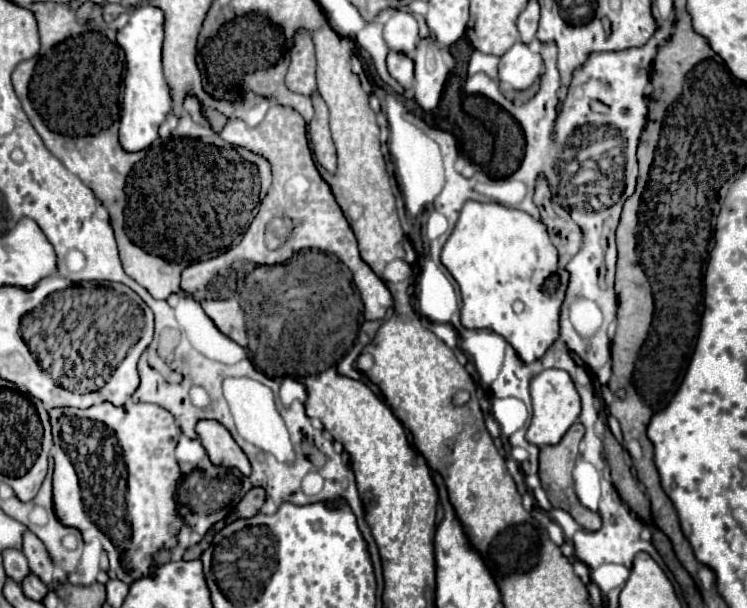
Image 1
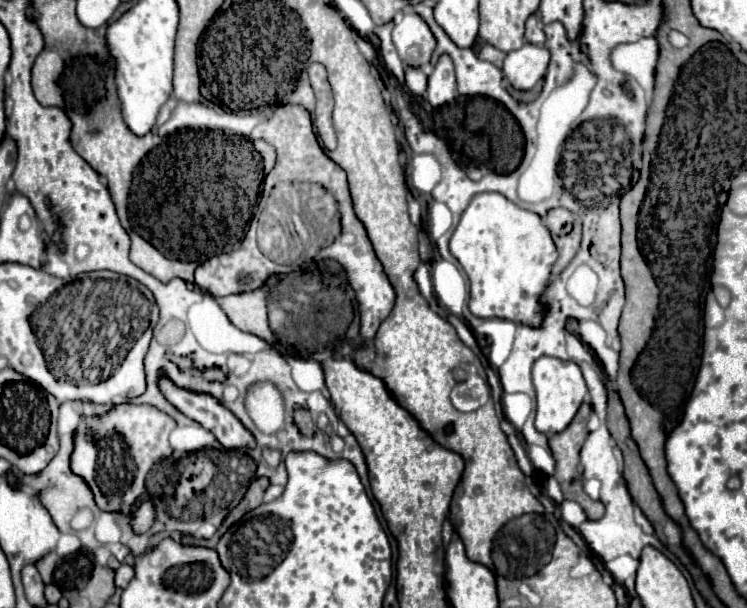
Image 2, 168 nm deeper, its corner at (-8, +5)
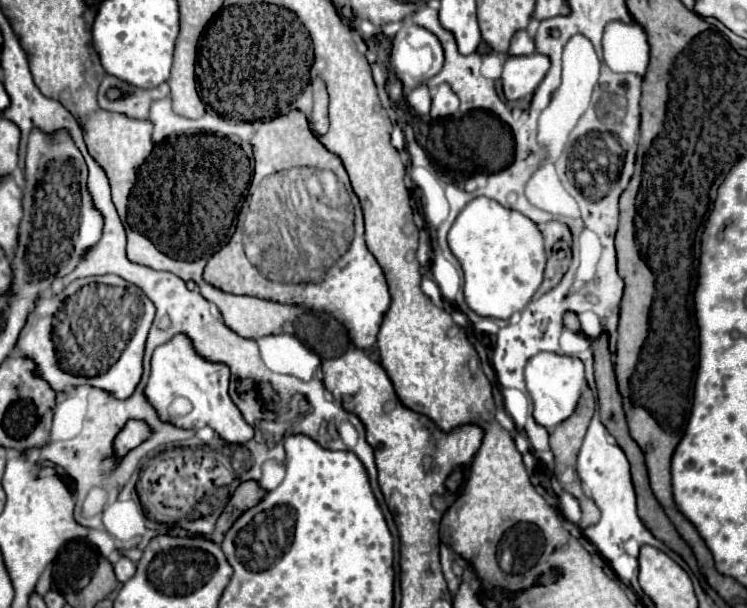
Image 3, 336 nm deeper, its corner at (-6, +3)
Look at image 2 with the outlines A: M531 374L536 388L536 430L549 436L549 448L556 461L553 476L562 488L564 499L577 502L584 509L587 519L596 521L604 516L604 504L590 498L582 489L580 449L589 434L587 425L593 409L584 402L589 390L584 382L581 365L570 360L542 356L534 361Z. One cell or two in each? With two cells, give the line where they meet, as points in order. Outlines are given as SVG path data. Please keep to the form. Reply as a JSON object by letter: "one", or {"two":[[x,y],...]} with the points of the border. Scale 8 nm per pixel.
{"A":{"two":[[583,400],[567,425],[549,436]]}}

